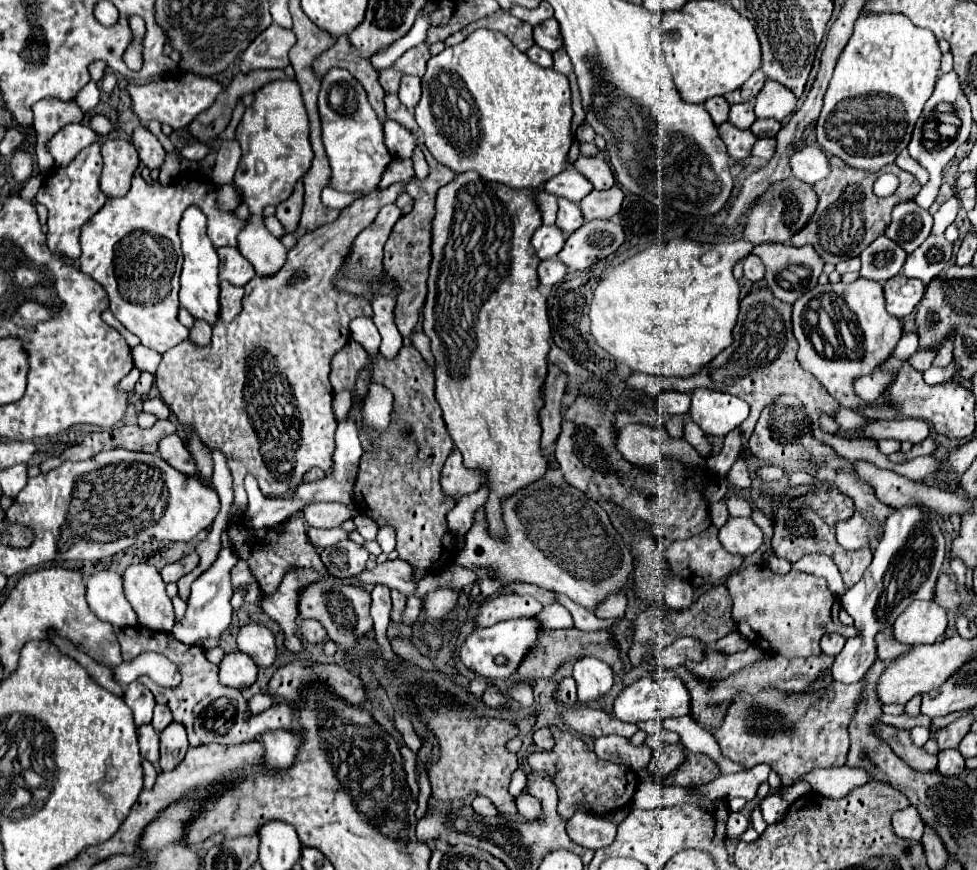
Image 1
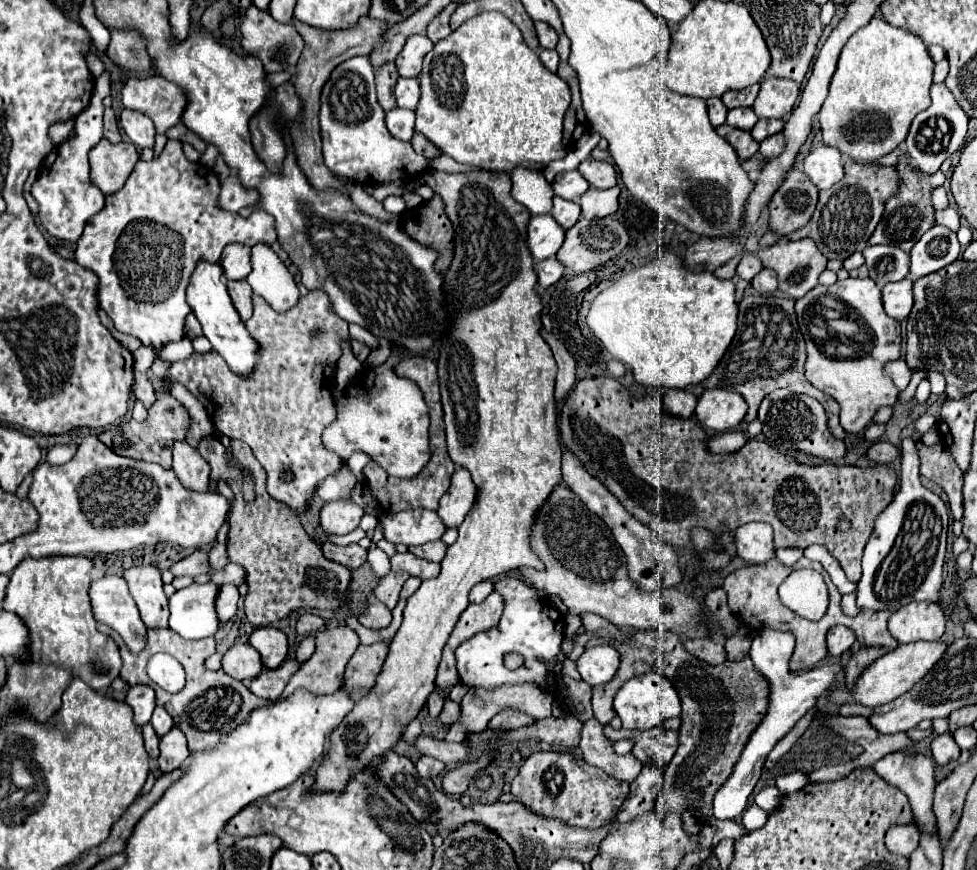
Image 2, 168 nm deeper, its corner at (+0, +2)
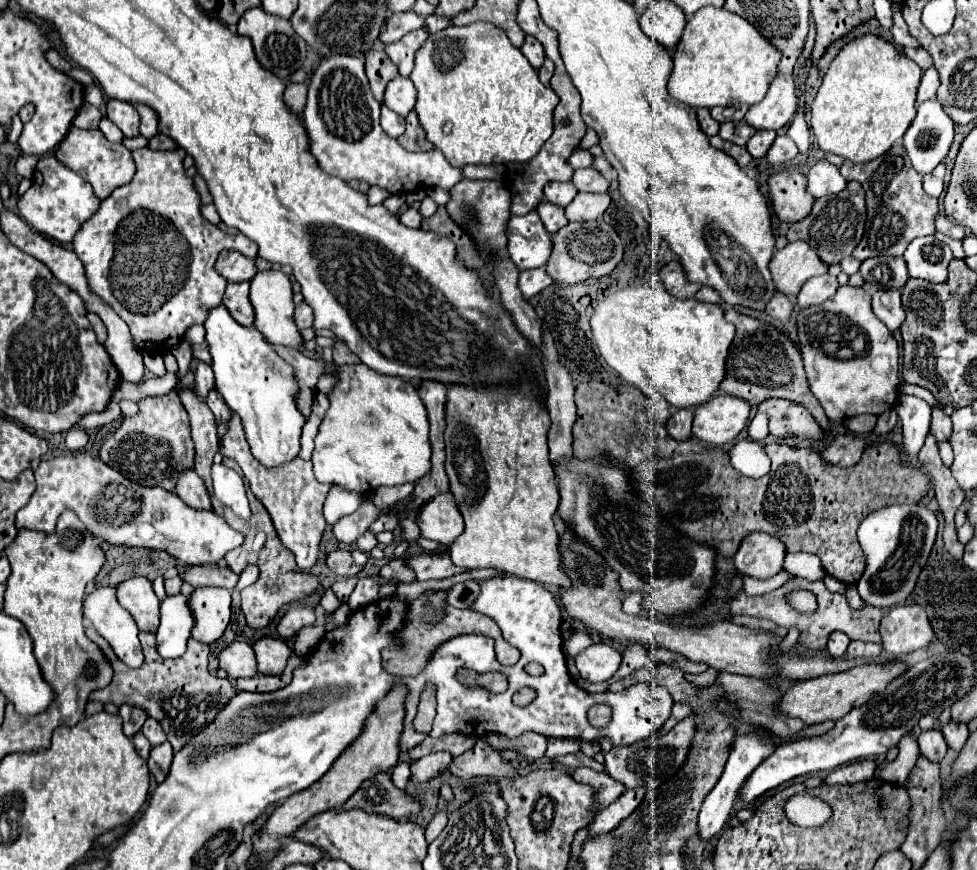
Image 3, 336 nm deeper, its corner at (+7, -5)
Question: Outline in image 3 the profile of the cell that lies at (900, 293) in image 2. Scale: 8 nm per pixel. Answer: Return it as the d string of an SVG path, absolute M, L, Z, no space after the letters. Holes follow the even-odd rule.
M874 292L872 296L872 310L876 314L878 320L882 320L886 324L888 330L898 330L904 320L906 320L906 312L902 308L900 302L900 292Z

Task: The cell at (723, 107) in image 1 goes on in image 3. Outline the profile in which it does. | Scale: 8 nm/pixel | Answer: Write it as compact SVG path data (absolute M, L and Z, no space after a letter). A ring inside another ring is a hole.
M698 108L698 122L700 122L700 128L702 132L710 138L710 136L716 136L718 134L718 128L720 124L710 116L710 112L706 108Z

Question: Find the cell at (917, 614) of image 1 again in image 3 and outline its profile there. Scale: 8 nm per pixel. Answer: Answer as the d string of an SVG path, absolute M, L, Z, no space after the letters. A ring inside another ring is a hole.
M894 606L880 622L882 648L890 656L906 656L918 648L924 648L932 638L932 626L922 606Z

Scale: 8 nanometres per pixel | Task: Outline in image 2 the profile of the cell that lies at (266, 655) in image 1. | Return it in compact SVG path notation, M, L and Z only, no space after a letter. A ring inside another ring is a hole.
M259 627L251 633L249 643L259 651L267 669L277 669L287 657L287 637L275 627Z

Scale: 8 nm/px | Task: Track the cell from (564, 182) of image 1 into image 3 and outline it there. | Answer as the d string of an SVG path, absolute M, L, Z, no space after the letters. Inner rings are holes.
M550 182L544 186L544 198L562 208L568 206L576 194L578 190L574 188L572 182Z

